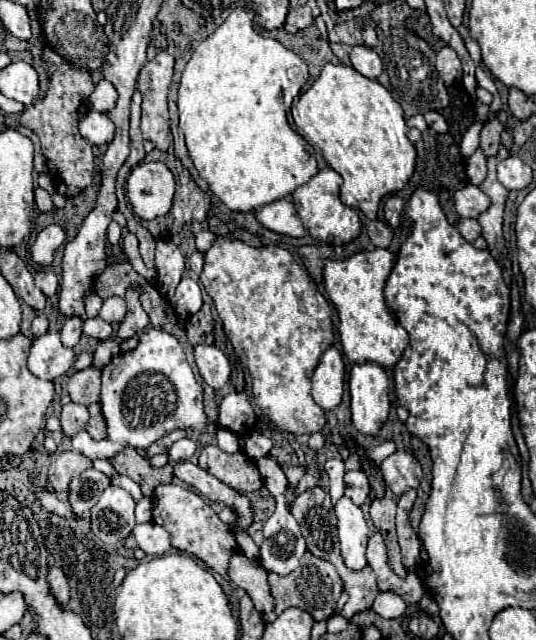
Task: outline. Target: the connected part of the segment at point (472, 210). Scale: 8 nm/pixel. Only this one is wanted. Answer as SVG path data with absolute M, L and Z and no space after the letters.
M466 185L454 193L454 205L462 219L464 217L476 219L482 211L486 211L490 207L490 199L488 199L488 195L484 195L484 191L480 187Z

